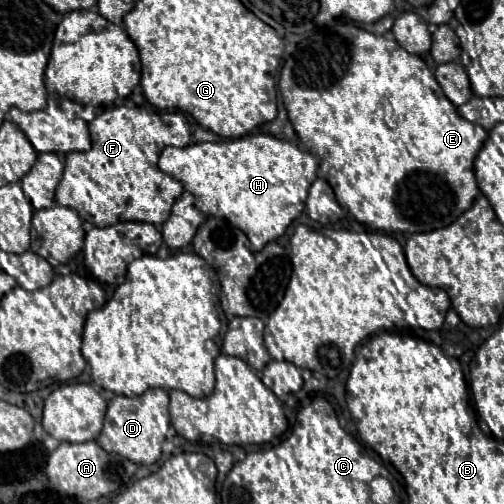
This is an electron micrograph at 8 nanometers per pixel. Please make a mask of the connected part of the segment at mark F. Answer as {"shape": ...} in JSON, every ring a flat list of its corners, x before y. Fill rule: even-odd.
{"shape":[[112,106,100,112,90,124,92,150,70,152,66,170,56,188,56,202,80,214,94,226,110,226,124,220,162,224,176,198,184,192,182,184,158,168,158,156,166,146,188,146,190,126,182,112,146,112,140,108]]}

